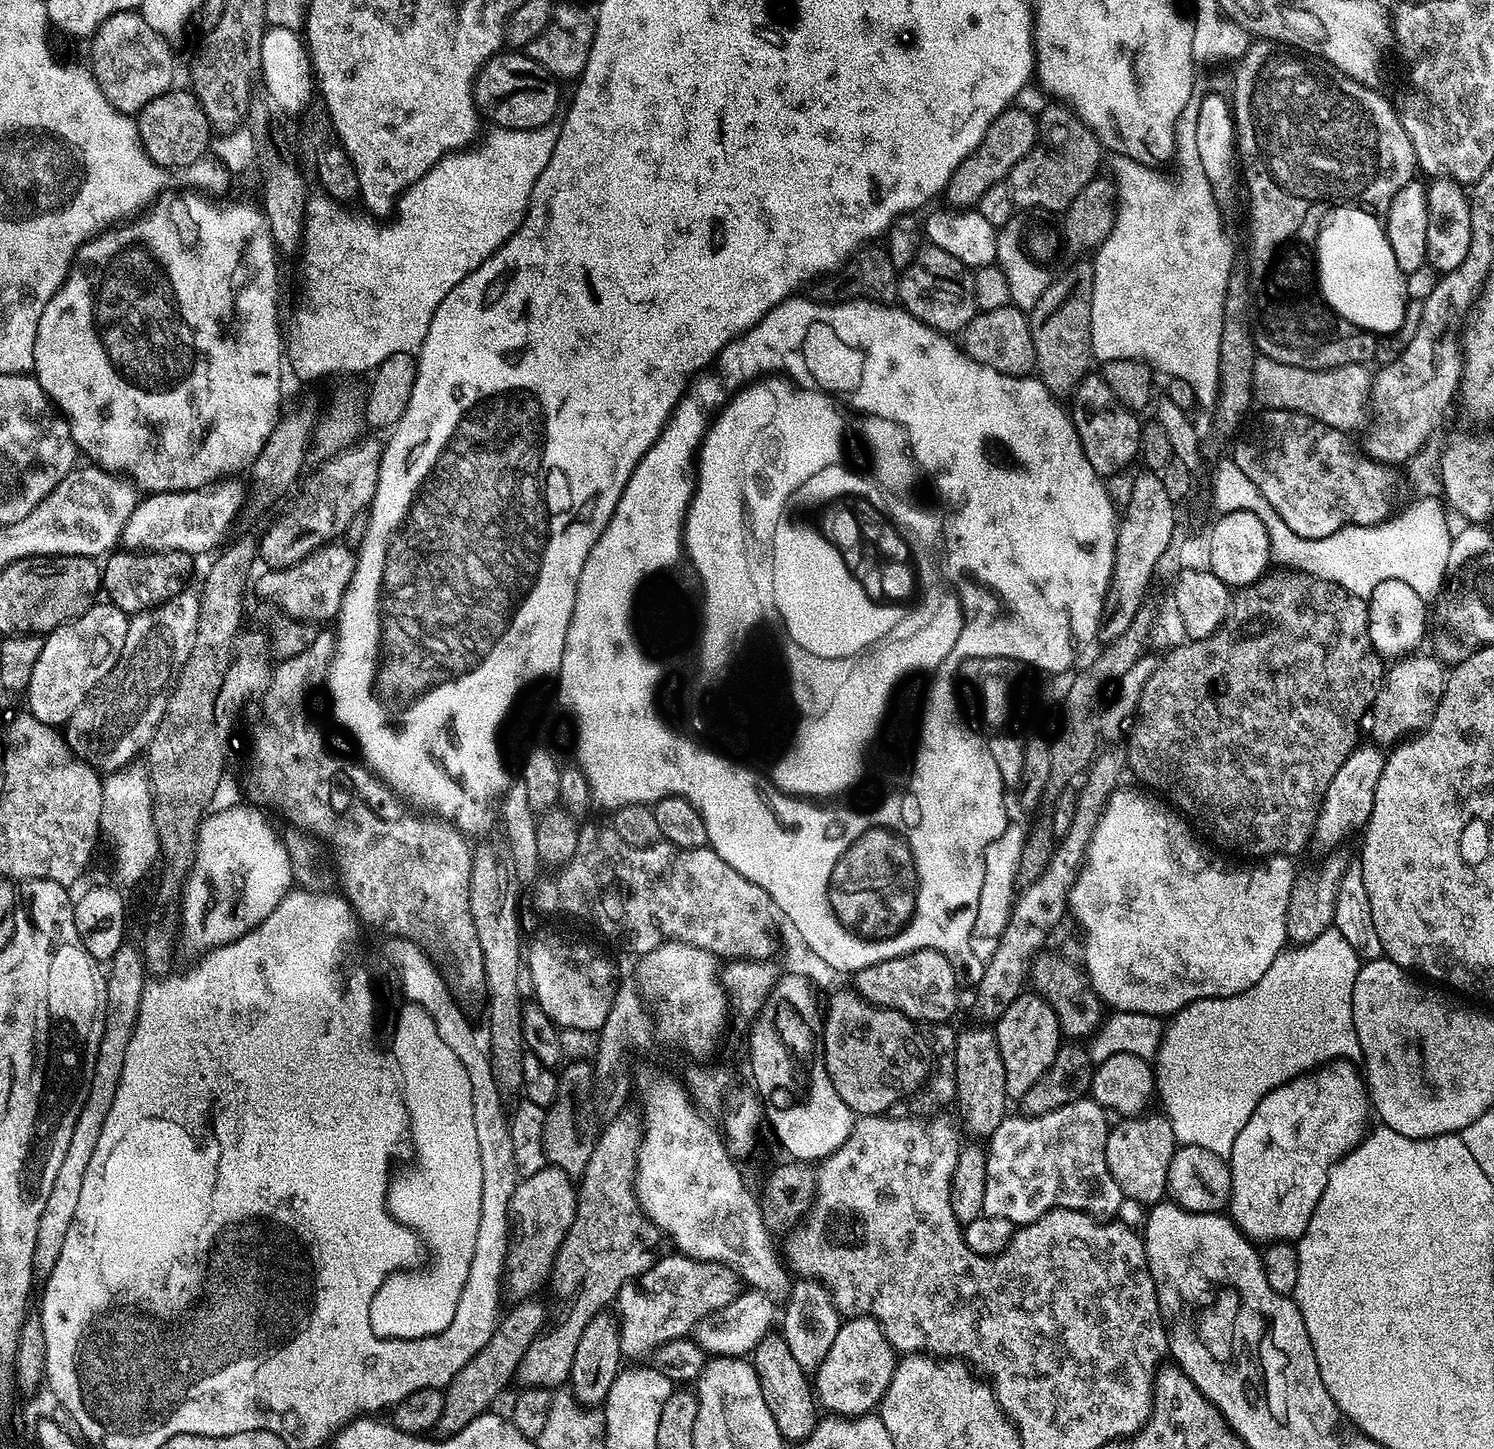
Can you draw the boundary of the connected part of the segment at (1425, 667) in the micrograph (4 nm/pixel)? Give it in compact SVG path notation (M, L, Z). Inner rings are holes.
M1418 654L1405 655L1403 658L1397 659L1395 662L1387 665L1384 681L1380 683L1380 689L1372 703L1370 709L1372 736L1370 736L1370 740L1371 743L1379 746L1381 749L1391 749L1393 746L1401 743L1405 738L1411 737L1413 734L1419 733L1421 730L1427 728L1428 724L1434 718L1434 714L1438 710L1438 702L1444 693L1446 668L1443 668L1443 666L1445 667L1445 665L1441 663L1435 655L1416 655Z

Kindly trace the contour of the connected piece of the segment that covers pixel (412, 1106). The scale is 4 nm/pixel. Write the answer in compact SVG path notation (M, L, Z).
M404 1002L401 1006L396 1016L396 1029L392 1032L392 1052L396 1055L395 1067L402 1081L404 1104L408 1107L410 1141L416 1147L416 1165L391 1177L388 1212L397 1224L415 1233L432 1255L432 1261L425 1268L413 1267L411 1270L394 1272L384 1283L384 1333L380 1336L384 1340L407 1342L423 1336L437 1336L446 1330L446 1326L450 1326L454 1310L458 1310L458 1298L462 1298L462 1290L470 1274L482 1214L482 1154L478 1130L474 1126L470 1074L455 1050L446 1046L442 1034L438 1034L434 1018L422 1005Z

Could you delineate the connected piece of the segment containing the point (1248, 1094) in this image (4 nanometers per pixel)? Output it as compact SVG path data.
M1331 926L1318 938L1312 942L1300 947L1289 947L1283 952L1279 952L1270 962L1270 970L1254 982L1244 992L1239 992L1233 996L1211 996L1205 1000L1195 1000L1190 1002L1178 1013L1175 1013L1164 1024L1164 1032L1160 1037L1160 1045L1156 1050L1156 1059L1154 1061L1154 1092L1158 1097L1158 1104L1162 1107L1163 1115L1167 1116L1170 1126L1174 1130L1174 1138L1177 1145L1189 1144L1190 1146L1200 1146L1203 1149L1210 1150L1211 1153L1225 1158L1231 1157L1234 1150L1234 1138L1238 1138L1238 1130L1250 1122L1250 1114L1262 1102L1270 1090L1282 1086L1286 1081L1294 1079L1296 1076L1303 1076L1304 1073L1313 1071L1322 1064L1331 1064L1333 1060L1347 1060L1349 1062L1363 1061L1362 1046L1358 1042L1358 1034L1354 1030L1354 1018L1352 1017L1352 995L1354 994L1354 982L1358 978L1358 970L1362 961L1356 955L1353 946L1343 938L1336 927Z

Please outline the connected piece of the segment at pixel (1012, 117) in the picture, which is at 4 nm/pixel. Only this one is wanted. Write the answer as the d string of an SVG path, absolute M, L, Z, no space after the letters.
M1009 106L1002 114L998 114L998 118L994 118L982 142L963 160L958 170L954 170L947 188L942 193L943 199L948 199L953 209L968 210L976 206L986 190L1007 181L1015 164L1026 158L1035 147L1038 135L1037 117L1033 113L1031 116L1024 108L1016 107Z

